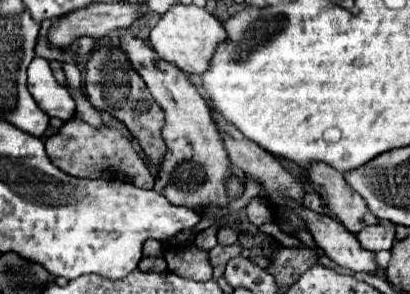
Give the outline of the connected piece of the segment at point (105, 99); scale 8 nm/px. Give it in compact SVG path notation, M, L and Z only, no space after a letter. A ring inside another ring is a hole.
M97 45L93 51L89 63L87 63L87 75L85 75L85 95L93 103L93 107L105 109L117 121L121 121L125 127L129 127L131 135L141 145L147 159L153 163L153 167L159 171L161 167L161 155L165 155L165 141L161 139L161 127L165 125L165 115L161 107L157 107L155 99L149 95L149 89L145 87L143 79L137 75L137 71L127 61L125 53L121 49L109 49L103 45Z

